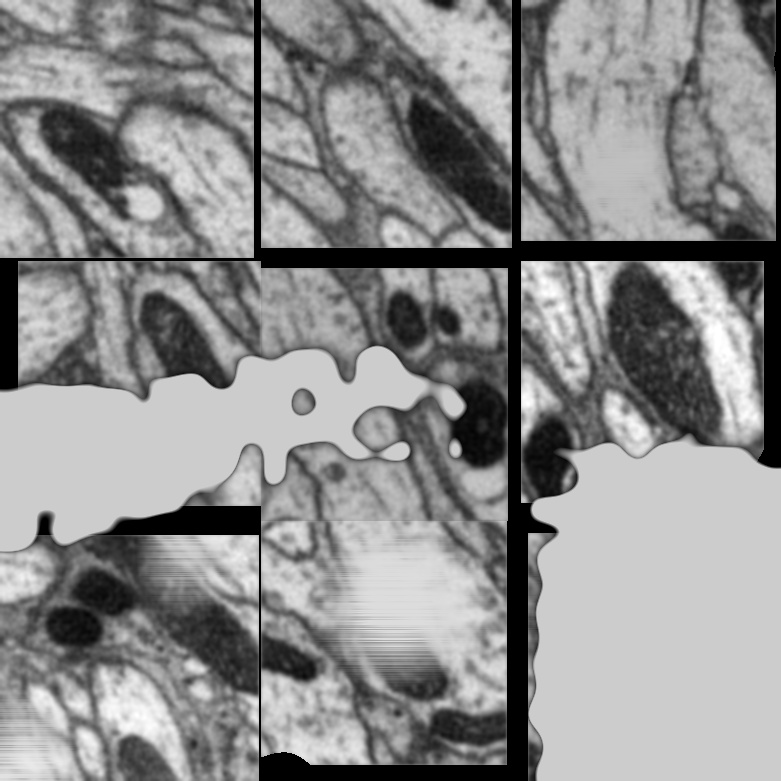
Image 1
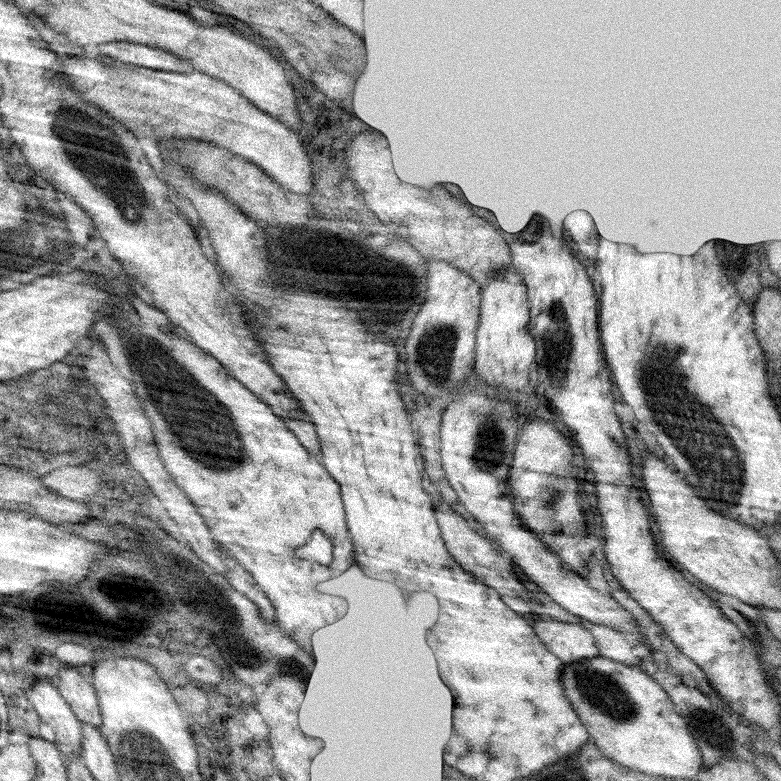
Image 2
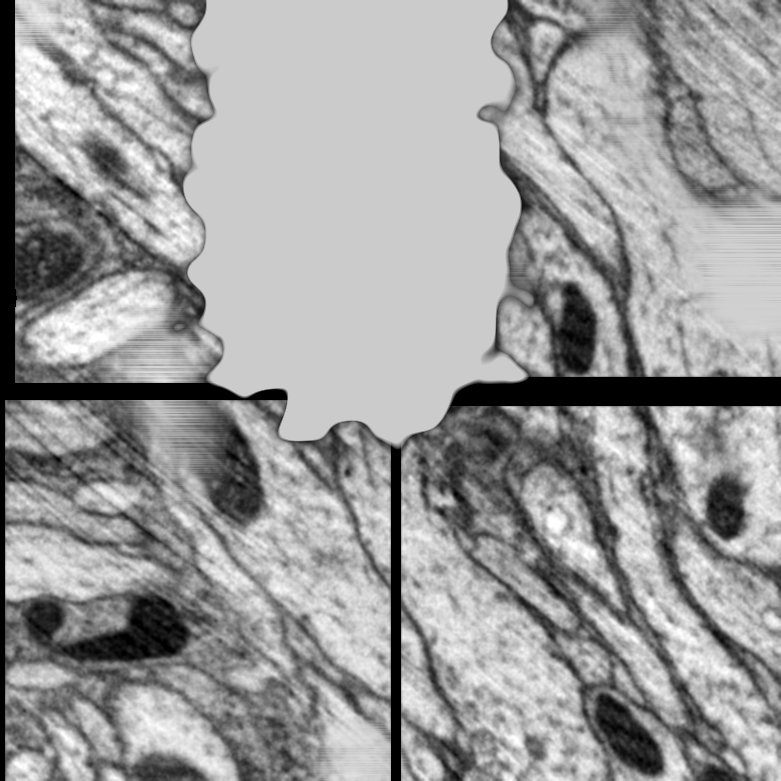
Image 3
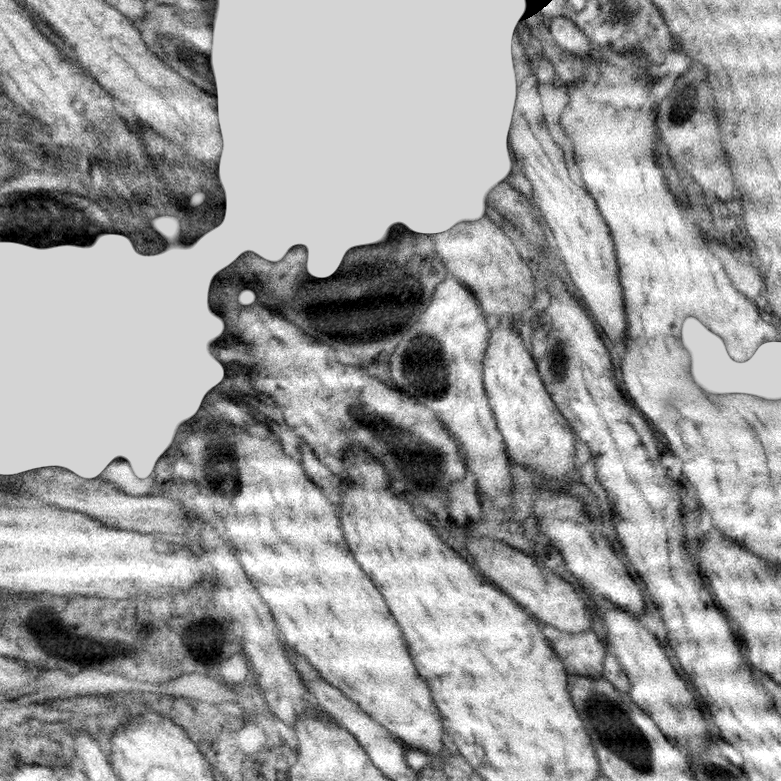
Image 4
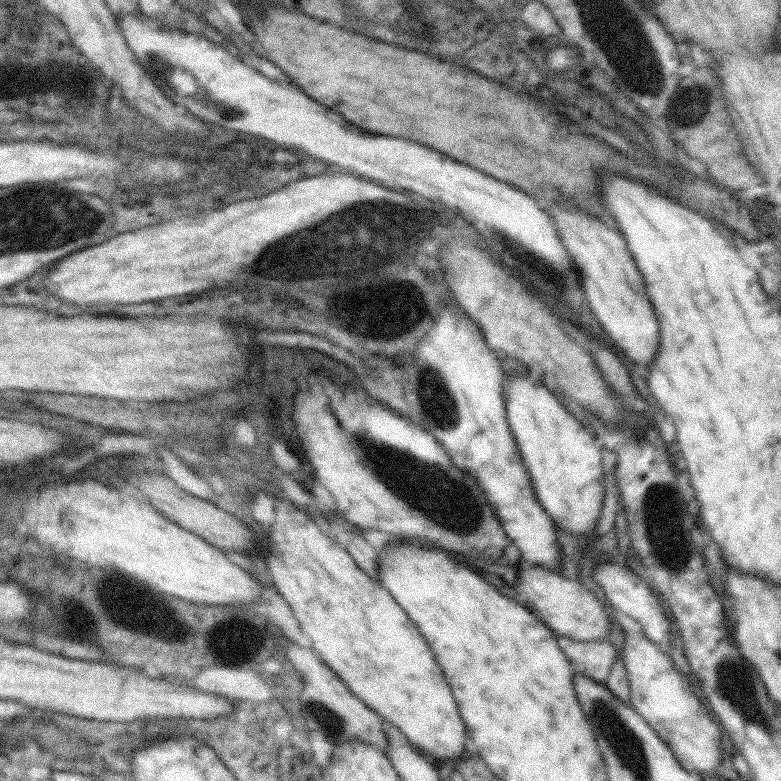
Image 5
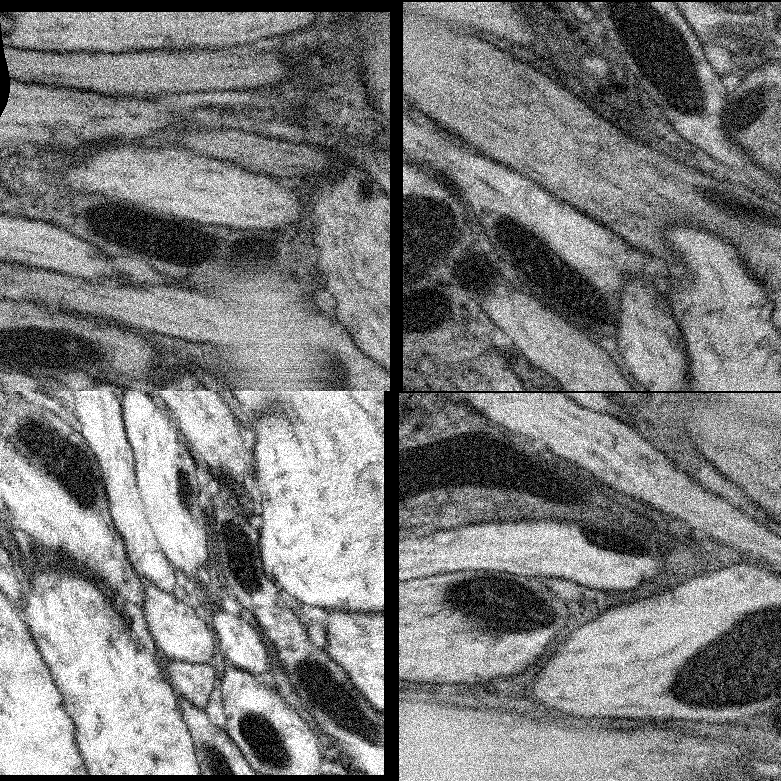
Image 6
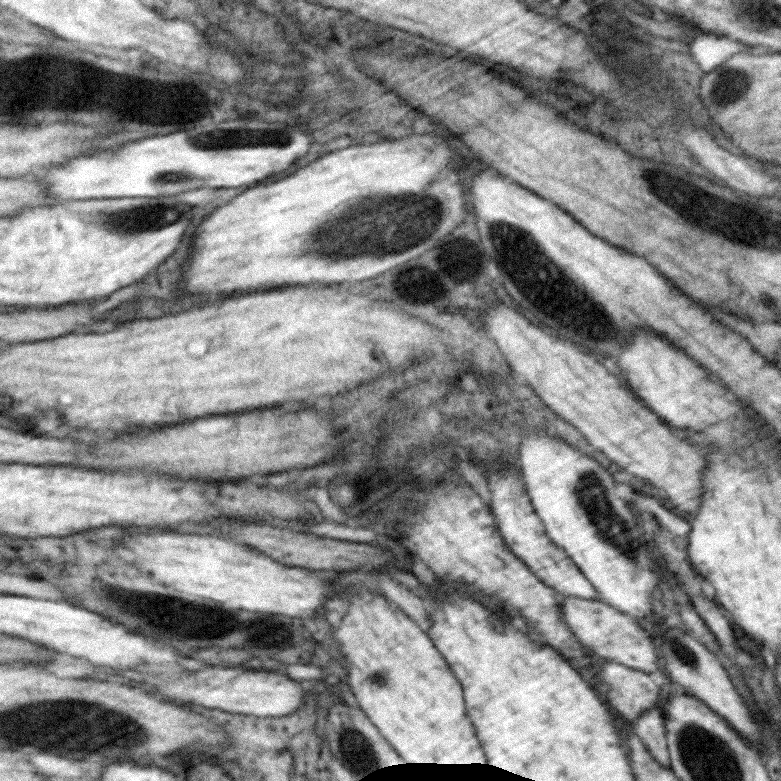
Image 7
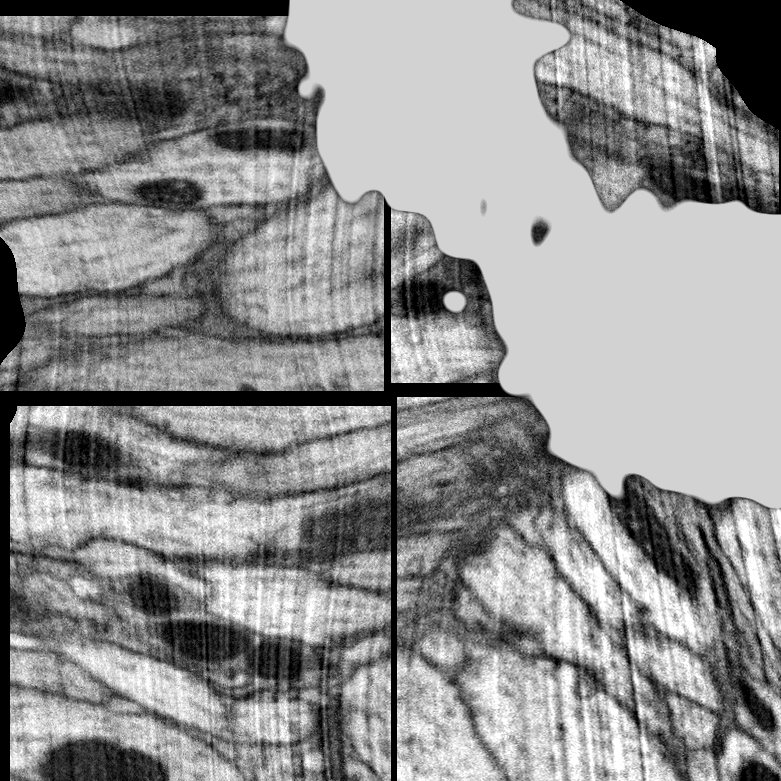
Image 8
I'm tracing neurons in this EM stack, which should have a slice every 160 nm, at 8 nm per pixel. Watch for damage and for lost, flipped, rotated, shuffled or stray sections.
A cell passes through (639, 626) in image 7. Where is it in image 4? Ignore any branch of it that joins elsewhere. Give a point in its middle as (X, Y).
(518, 575)

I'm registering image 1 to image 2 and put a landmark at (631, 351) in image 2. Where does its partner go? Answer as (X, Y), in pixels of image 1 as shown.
(623, 330)

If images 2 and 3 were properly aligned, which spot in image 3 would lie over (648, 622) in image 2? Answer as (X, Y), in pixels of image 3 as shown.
(651, 648)

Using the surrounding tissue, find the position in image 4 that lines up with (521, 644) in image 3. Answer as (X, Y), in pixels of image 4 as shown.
(494, 630)

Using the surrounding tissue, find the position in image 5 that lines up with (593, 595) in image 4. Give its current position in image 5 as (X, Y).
(596, 597)

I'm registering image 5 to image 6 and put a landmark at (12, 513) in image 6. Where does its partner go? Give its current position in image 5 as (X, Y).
(391, 540)

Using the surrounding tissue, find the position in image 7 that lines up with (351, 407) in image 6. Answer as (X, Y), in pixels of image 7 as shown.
(760, 412)

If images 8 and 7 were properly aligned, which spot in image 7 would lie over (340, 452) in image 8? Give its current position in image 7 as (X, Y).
(318, 424)

